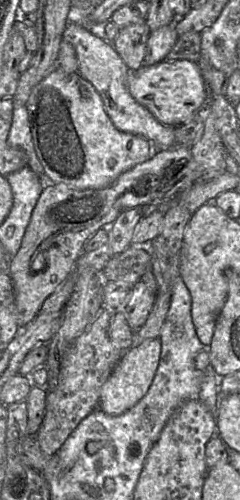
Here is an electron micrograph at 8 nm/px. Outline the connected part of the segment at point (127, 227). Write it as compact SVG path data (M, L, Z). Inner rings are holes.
M138 206L128 209L122 212L108 227L109 245L112 256L123 252L131 245L136 225L152 208Z

